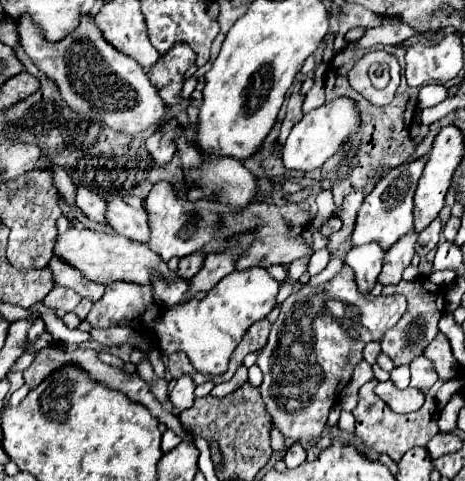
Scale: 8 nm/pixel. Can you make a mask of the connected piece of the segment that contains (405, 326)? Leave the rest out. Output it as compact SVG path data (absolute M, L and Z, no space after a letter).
M421 276L413 282L401 280L397 286L385 286L383 294L385 296L401 294L407 298L405 316L401 316L401 320L395 324L395 328L385 332L385 340L381 340L381 350L393 360L395 366L403 366L403 364L409 364L415 356L421 356L423 348L437 336L437 332L439 332L437 322L445 310L445 290L441 286L435 286L429 278Z

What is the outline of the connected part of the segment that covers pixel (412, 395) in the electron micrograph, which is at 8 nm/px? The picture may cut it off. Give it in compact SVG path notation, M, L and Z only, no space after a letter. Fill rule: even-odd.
M391 380L387 382L379 382L375 386L377 396L397 414L409 414L409 412L415 412L423 406L425 402L425 394L417 388L405 388L405 390L399 390L391 384Z

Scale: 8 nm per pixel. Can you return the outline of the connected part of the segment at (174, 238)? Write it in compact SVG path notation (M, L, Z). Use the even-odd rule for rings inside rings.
M157 182L153 184L151 192L145 198L145 210L149 216L149 242L147 246L161 256L161 260L169 262L171 258L181 258L189 256L207 244L219 228L219 212L233 212L233 208L227 208L223 204L217 204L213 200L199 200L199 202L189 202L173 190L167 182Z

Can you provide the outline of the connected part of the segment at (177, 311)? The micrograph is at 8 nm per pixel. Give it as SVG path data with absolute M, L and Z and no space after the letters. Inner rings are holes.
M263 268L235 270L225 276L213 290L207 292L203 300L193 298L191 302L175 308L167 308L163 316L157 316L155 336L159 340L159 350L169 356L175 350L183 350L199 374L221 376L229 364L229 356L241 342L247 328L269 316L275 306L279 292L279 282L269 276Z

